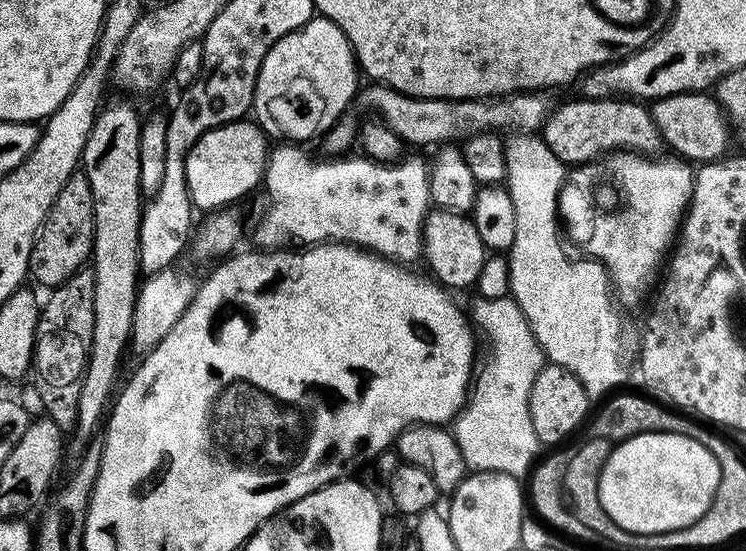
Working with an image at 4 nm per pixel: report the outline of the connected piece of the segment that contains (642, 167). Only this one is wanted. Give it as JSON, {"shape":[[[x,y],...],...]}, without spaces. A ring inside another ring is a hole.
{"shape":[[[635,150],[605,152],[589,164],[575,165],[567,173],[564,189],[560,191],[558,215],[567,235],[584,244],[588,251],[585,253],[608,271],[615,299],[621,305],[636,304],[648,291],[648,295],[653,291],[692,202],[693,169],[675,155],[664,155],[641,154]]]}

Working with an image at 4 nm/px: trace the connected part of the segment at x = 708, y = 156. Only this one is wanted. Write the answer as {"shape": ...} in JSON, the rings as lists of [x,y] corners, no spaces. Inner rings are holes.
{"shape":[[[703,91],[664,96],[661,100],[651,101],[650,111],[654,126],[658,126],[660,131],[661,141],[667,147],[669,144],[673,148],[669,149],[677,157],[688,162],[707,162],[721,159],[729,151],[730,121],[715,95]]]}

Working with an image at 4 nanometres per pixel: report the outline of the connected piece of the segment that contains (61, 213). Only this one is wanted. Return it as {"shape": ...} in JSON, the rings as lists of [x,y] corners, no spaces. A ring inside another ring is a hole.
{"shape":[[[77,170],[68,179],[66,186],[62,186],[58,198],[54,198],[36,231],[28,259],[28,276],[45,284],[48,290],[65,284],[75,272],[81,271],[89,263],[93,230],[90,182],[84,177],[83,171]]]}

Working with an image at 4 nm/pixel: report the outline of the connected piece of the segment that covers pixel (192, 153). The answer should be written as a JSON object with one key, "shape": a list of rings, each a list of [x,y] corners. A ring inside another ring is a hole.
{"shape":[[[248,118],[235,120],[232,124],[223,124],[202,134],[202,138],[194,142],[184,163],[186,186],[192,199],[193,209],[219,210],[225,206],[235,205],[235,200],[242,199],[247,192],[252,192],[255,188],[257,191],[264,179],[264,169],[268,167],[269,151],[269,137],[265,135],[259,124]]]}

